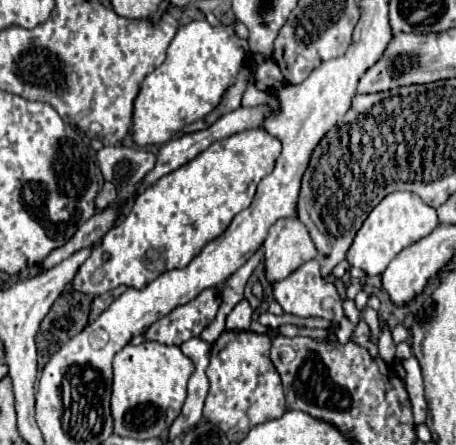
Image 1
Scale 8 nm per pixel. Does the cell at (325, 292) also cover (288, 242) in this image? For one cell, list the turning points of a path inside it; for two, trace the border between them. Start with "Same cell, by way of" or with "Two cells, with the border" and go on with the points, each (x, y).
Two cells, with the border (270, 283), (285, 279), (290, 273), (296, 271), (300, 265), (316, 258)

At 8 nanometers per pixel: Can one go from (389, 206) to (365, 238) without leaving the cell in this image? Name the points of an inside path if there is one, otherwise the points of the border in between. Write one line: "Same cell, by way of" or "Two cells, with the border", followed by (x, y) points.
Same cell, by way of (381, 230)

